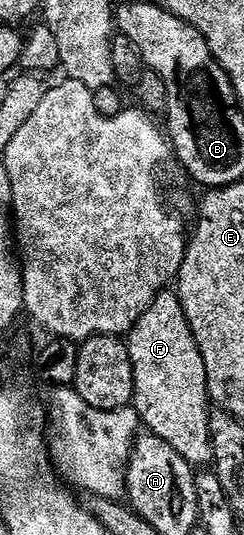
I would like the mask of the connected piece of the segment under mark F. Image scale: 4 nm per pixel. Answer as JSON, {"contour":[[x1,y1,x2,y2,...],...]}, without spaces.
{"contour":[[175,292,159,293,146,307,144,314,134,323,134,327,126,334,126,342,133,364,134,391,131,404,140,417,143,428,149,434,162,439,186,463,193,467,208,467,213,464,212,440,208,426,210,398,208,396,208,380,206,379,206,363,202,363,202,351,198,351,198,343,194,339,194,331,190,331,190,323,186,319,186,311,182,311,182,303]]}

